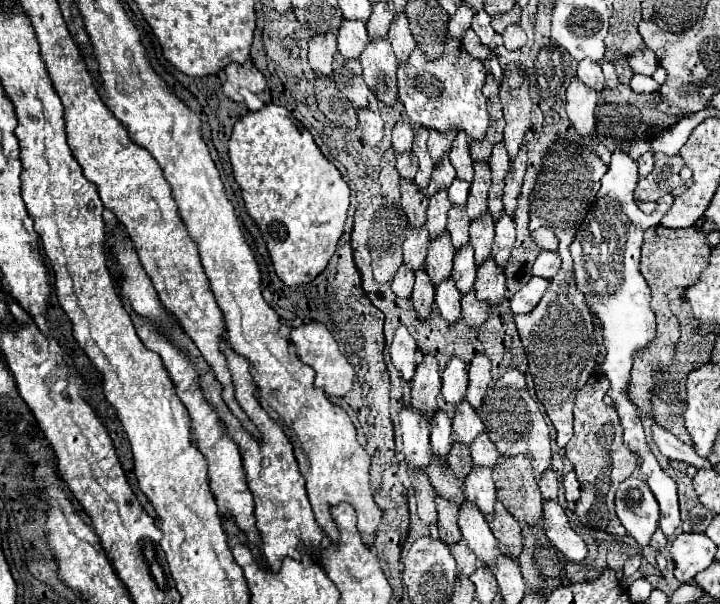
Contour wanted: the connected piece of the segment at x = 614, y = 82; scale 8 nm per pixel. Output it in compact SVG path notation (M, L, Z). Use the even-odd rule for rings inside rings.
M601 62L601 67L603 69L604 77L606 83L606 88L615 88L620 84L620 81L618 79L616 70L614 68L614 65L612 62Z

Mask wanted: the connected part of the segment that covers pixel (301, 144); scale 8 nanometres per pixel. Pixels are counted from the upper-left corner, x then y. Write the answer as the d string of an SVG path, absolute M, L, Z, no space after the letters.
M266 104L262 110L248 112L234 124L228 142L228 156L234 168L234 178L240 184L246 212L258 224L278 278L286 286L312 282L328 264L342 236L346 212L350 206L350 188L342 180L340 170L320 152L312 134L296 124L292 114L278 104Z

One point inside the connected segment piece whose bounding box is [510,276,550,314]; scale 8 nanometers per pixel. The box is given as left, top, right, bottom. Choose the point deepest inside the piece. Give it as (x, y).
(528, 296)

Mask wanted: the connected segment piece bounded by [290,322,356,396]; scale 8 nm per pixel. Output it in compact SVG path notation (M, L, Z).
M308 322L308 324L302 324L298 328L294 328L290 332L290 342L296 346L296 352L298 352L298 358L312 366L316 370L316 380L314 384L318 388L322 388L326 394L332 394L332 396L344 396L354 380L356 380L356 372L354 368L350 366L350 362L342 356L342 352L338 350L338 344L334 340L334 336L330 334L330 330L324 326L324 324L318 324L318 322Z

